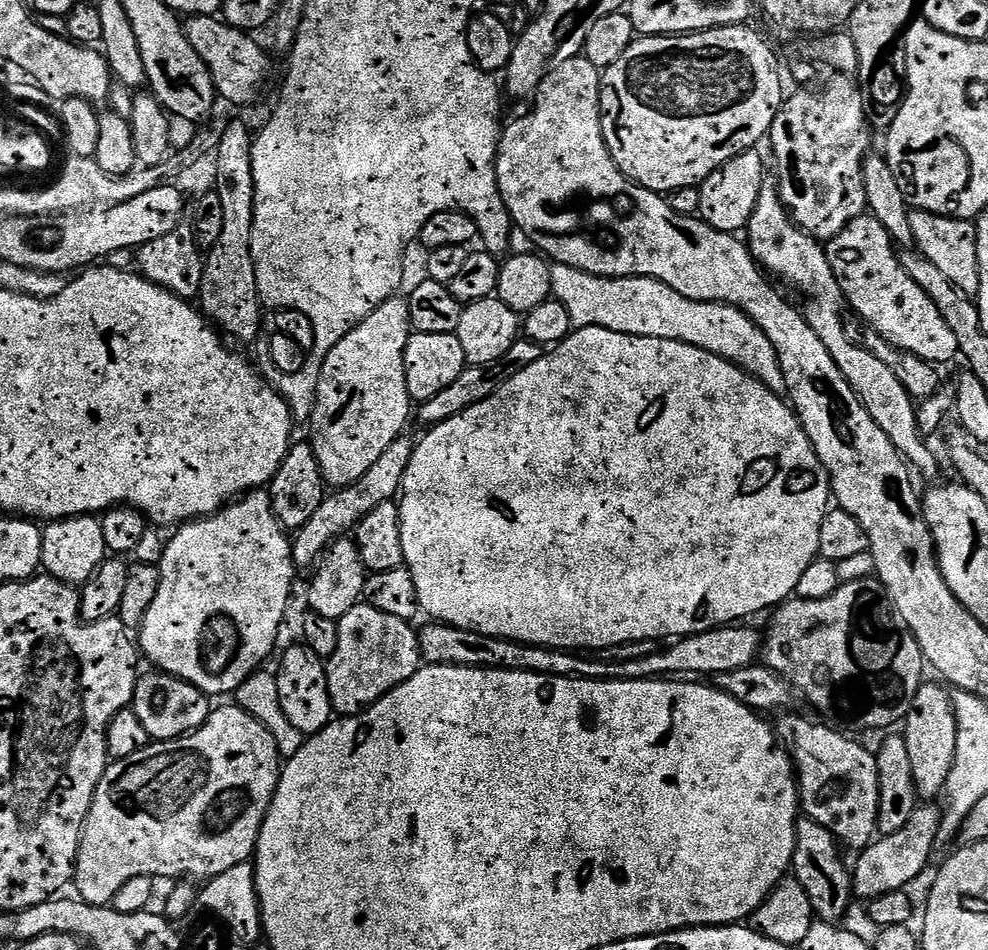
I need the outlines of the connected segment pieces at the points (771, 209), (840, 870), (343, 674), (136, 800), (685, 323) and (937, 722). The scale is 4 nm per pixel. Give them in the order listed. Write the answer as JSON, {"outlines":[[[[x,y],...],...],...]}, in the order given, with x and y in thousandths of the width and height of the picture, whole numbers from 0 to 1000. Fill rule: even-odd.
{"outlines":[[[[774,193],[769,213],[755,241],[755,256],[765,277],[778,292],[799,299],[804,306],[811,307],[818,315],[818,342],[822,344],[824,352],[828,352],[828,356],[832,356],[832,364],[840,368],[840,377],[844,377],[848,389],[852,389],[852,398],[856,398],[860,411],[864,411],[881,440],[889,444],[893,457],[901,461],[904,469],[928,498],[931,496],[935,501],[945,500],[947,480],[939,473],[940,464],[931,457],[927,439],[928,422],[924,421],[917,406],[909,402],[905,389],[901,389],[897,381],[885,377],[885,373],[881,373],[873,361],[866,359],[865,362],[862,359],[862,354],[854,342],[856,317],[852,301],[848,301],[848,293],[838,275],[835,258],[811,243],[803,234],[798,220],[789,212],[789,199],[784,193]]],[[[817,861],[807,862],[806,895],[801,917],[812,937],[816,937],[820,944],[823,961],[838,973],[850,973],[856,958],[864,949],[862,920],[859,911],[854,911],[853,899],[850,885],[844,878],[840,878],[840,874],[836,874],[836,869]]],[[[369,634],[343,654],[343,659],[342,684],[330,696],[332,729],[341,755],[364,753],[424,707],[430,698],[427,665],[418,654],[391,646]]],[[[231,739],[228,745],[216,744],[212,748],[211,759],[198,769],[191,771],[189,775],[182,775],[178,779],[154,781],[149,787],[140,789],[140,794],[136,794],[132,798],[113,800],[99,823],[95,844],[91,848],[91,857],[85,866],[85,874],[81,878],[81,894],[77,904],[77,921],[75,923],[76,942],[89,952],[109,954],[112,953],[115,941],[119,941],[119,937],[123,937],[123,933],[128,933],[128,928],[132,928],[132,924],[144,924],[145,922],[194,924],[190,922],[199,922],[202,928],[210,928],[216,922],[233,916],[233,912],[252,908],[259,900],[259,887],[283,822],[284,807],[285,797],[273,768],[269,768],[269,764],[265,764],[265,760],[261,760],[253,752],[249,752],[249,747],[239,744],[235,739]]],[[[559,278],[555,287],[559,312],[573,322],[580,346],[608,345],[635,354],[697,362],[747,384],[771,401],[780,413],[794,415],[798,412],[787,373],[783,364],[779,364],[779,356],[775,356],[775,352],[771,352],[769,344],[753,328],[737,320],[702,318],[698,314],[690,314],[686,305],[678,305],[678,301],[670,297],[649,291],[640,291],[635,295],[613,295],[572,278]]],[[[942,718],[932,720],[925,735],[925,743],[921,743],[921,752],[913,759],[913,774],[917,781],[917,789],[923,799],[925,825],[930,841],[935,844],[946,843],[943,841],[959,831],[970,785],[968,744],[964,742],[961,725],[955,724],[950,724]]]]}

